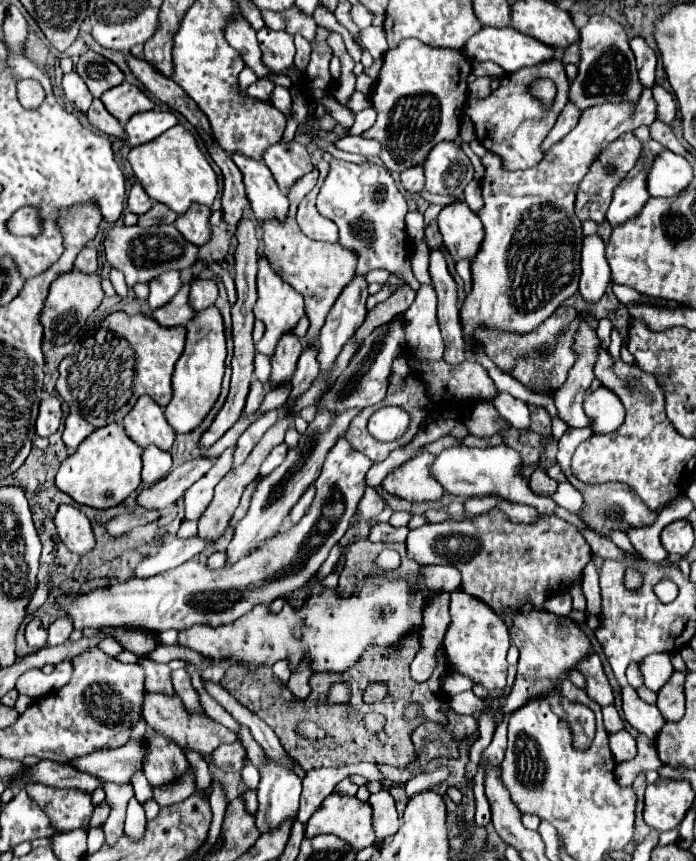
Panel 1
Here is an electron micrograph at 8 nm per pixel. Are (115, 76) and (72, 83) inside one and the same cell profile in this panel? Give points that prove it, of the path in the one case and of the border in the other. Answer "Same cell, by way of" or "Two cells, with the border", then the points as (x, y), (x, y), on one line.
Two cells, with the border (74, 70), (85, 80), (85, 83), (87, 84), (87, 87), (89, 88), (89, 91), (91, 92), (91, 95), (94, 98)

